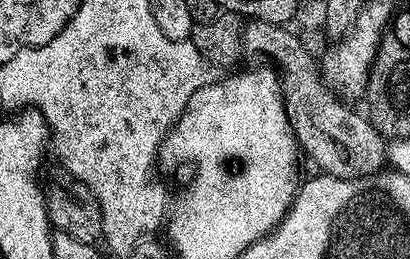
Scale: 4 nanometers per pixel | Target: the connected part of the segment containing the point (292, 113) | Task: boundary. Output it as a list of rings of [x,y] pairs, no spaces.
[[[256,22],[249,28],[245,36],[245,42],[249,46],[250,52],[256,52],[261,58],[260,63],[274,69],[277,79],[281,81],[281,97],[285,99],[285,113],[291,122],[293,132],[297,135],[297,143],[300,151],[305,152],[318,164],[320,171],[327,176],[335,178],[363,178],[371,176],[375,172],[382,171],[383,164],[377,160],[384,161],[387,156],[387,148],[382,137],[375,131],[368,115],[356,112],[353,108],[348,108],[348,103],[339,99],[327,87],[323,79],[322,69],[313,61],[314,53],[310,45],[302,47],[292,36],[288,36],[280,29],[272,28],[268,23]]]

